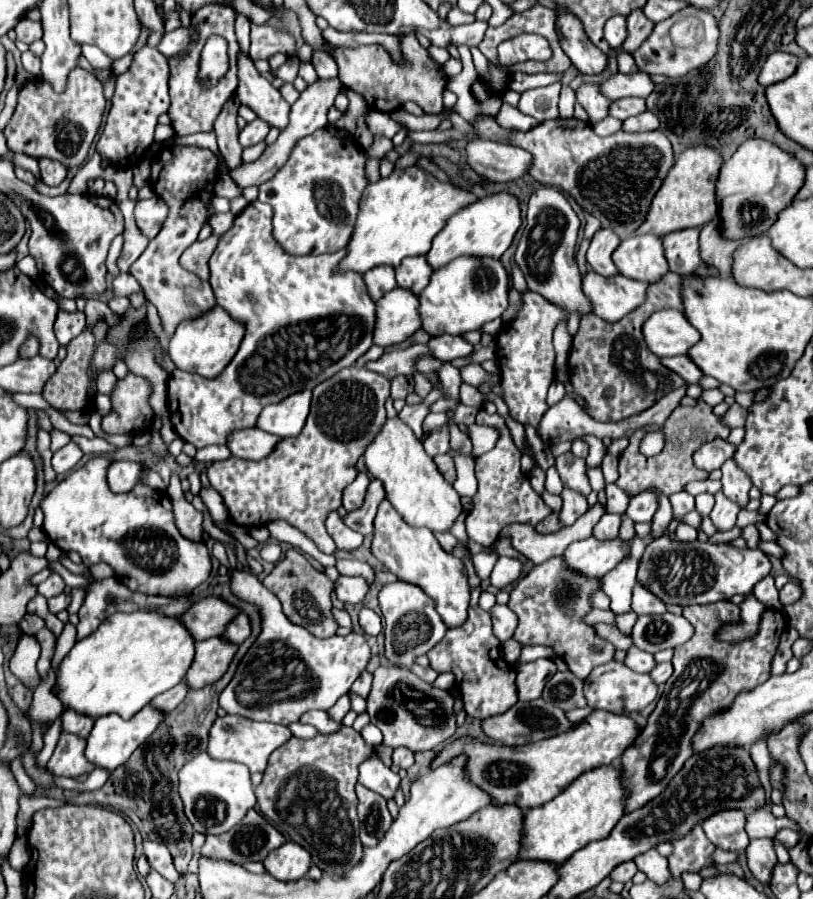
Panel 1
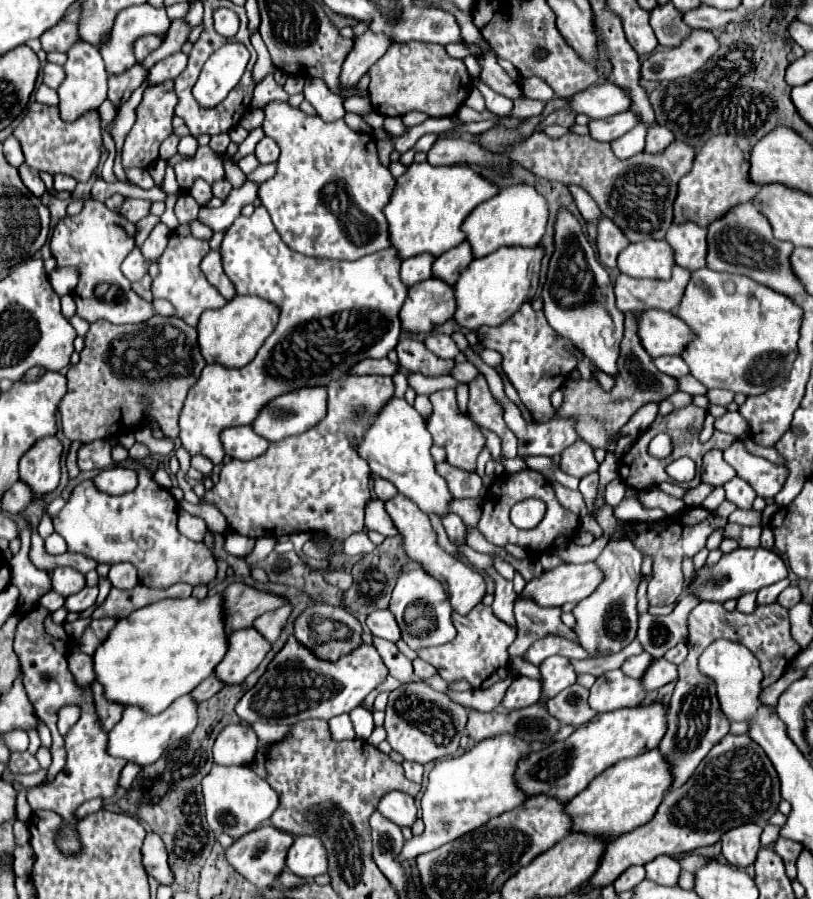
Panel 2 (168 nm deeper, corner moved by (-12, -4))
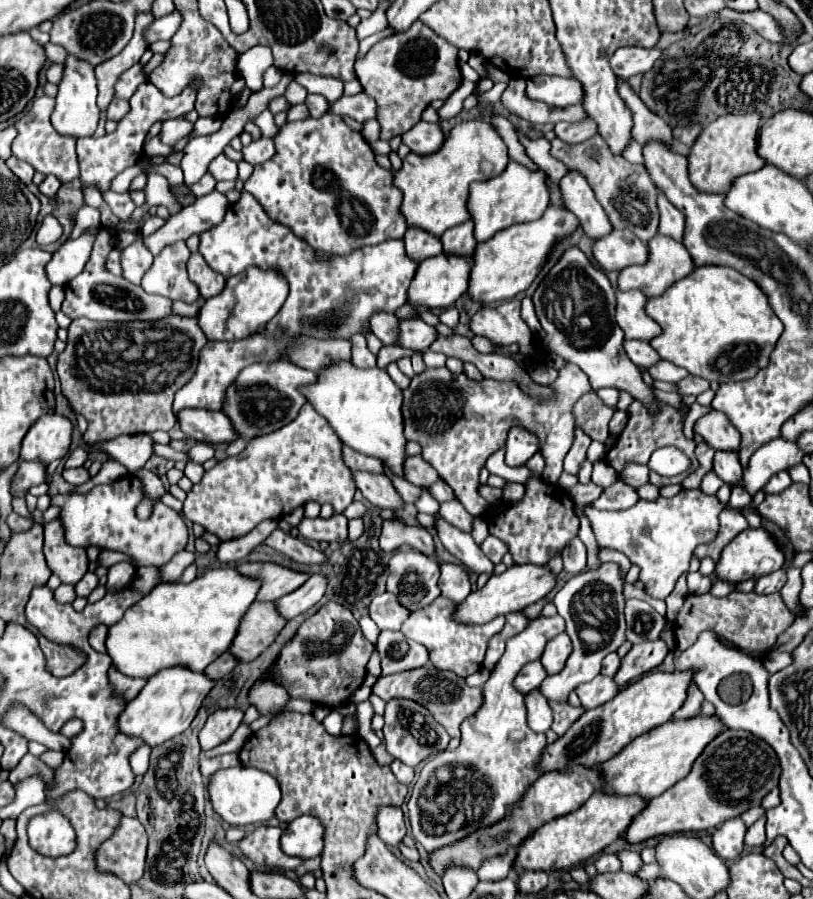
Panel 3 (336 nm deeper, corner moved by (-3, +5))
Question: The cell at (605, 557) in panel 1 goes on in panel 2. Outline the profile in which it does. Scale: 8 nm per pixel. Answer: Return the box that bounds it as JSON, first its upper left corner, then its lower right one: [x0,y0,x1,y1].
[516,563,602,607]

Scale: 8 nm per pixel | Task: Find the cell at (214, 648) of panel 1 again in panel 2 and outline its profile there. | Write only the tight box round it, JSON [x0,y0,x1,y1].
[216,627,272,685]

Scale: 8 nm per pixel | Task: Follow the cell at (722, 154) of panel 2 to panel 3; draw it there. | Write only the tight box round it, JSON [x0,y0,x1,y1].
[689,114,765,194]

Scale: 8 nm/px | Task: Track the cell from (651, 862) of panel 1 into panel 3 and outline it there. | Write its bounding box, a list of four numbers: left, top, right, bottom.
[617,850,643,874]

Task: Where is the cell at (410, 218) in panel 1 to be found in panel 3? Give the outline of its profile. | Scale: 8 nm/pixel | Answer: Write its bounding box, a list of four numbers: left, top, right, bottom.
[393,120,507,236]

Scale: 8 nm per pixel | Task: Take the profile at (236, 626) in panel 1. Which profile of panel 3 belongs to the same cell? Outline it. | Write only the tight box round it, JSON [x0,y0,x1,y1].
[275,574,327,620]

